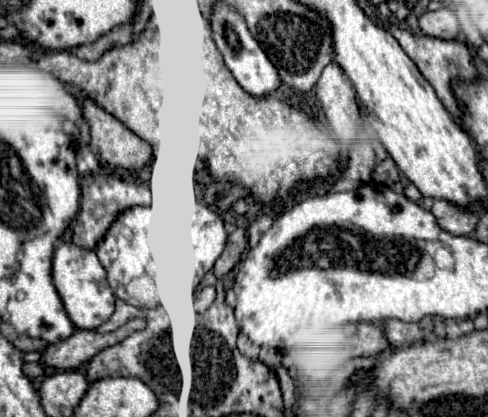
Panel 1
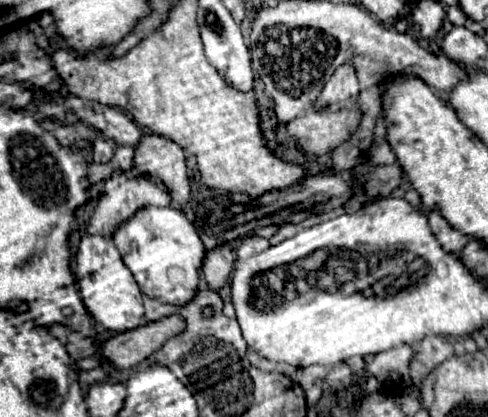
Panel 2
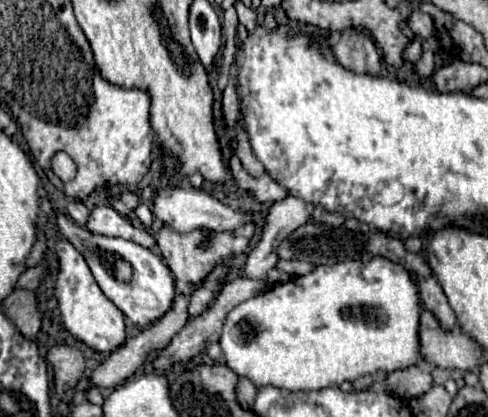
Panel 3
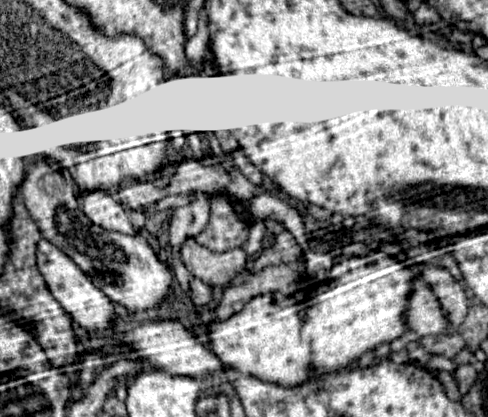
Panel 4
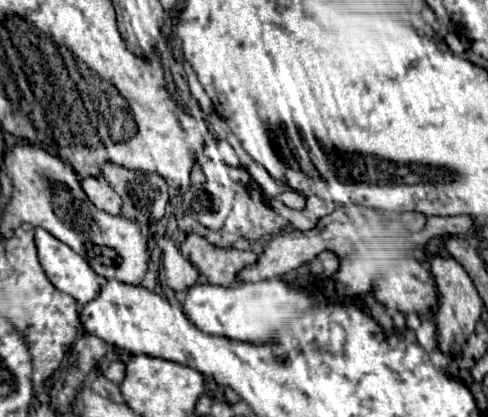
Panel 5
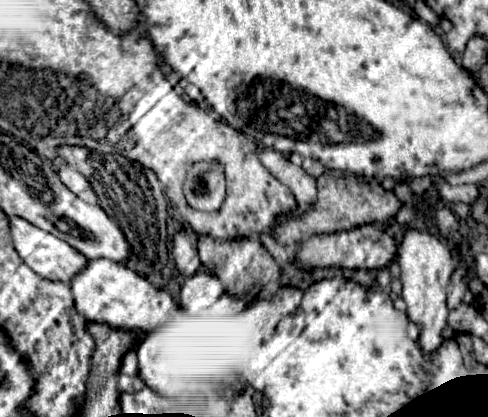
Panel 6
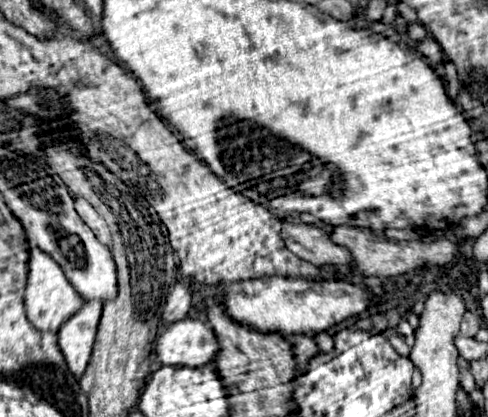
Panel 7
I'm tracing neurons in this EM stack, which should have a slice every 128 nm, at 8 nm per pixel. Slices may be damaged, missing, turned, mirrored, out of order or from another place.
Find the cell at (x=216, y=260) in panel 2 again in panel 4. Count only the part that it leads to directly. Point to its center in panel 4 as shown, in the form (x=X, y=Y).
(x=201, y=294)

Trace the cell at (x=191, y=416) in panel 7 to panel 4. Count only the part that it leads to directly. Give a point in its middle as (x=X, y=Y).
(x=161, y=407)

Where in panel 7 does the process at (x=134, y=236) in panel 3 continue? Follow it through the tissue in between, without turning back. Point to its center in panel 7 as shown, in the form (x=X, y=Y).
(x=92, y=218)

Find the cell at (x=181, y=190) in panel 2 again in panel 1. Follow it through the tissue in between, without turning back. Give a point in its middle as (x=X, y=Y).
(x=113, y=143)

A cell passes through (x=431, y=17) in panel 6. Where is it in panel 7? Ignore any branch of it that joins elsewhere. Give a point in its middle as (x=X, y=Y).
(x=430, y=49)

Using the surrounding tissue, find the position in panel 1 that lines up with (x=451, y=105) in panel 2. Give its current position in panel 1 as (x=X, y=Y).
(x=432, y=95)

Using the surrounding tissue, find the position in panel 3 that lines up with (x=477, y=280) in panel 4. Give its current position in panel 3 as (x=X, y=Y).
(x=467, y=308)

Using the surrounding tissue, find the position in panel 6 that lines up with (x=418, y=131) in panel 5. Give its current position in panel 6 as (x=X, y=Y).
(x=396, y=95)

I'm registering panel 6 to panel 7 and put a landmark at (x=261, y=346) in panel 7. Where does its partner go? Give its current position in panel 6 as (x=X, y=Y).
(x=250, y=297)

